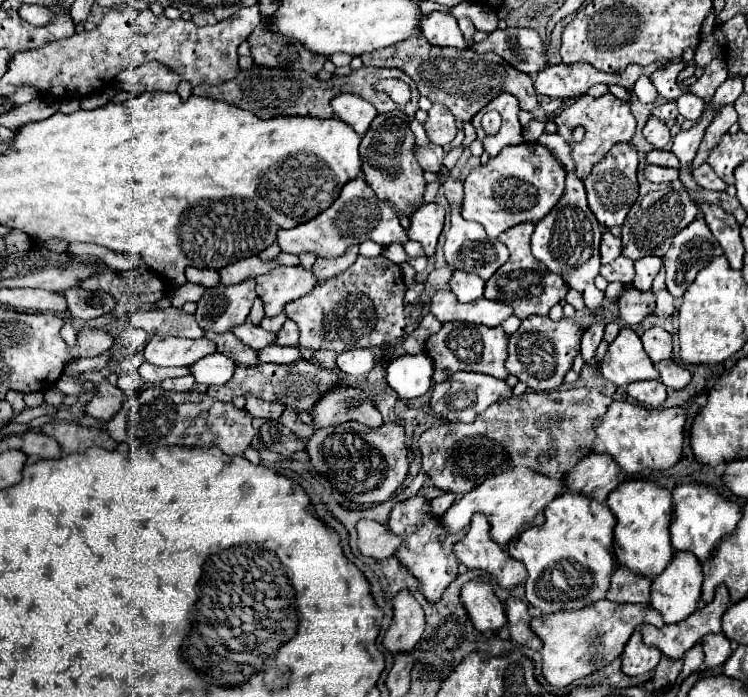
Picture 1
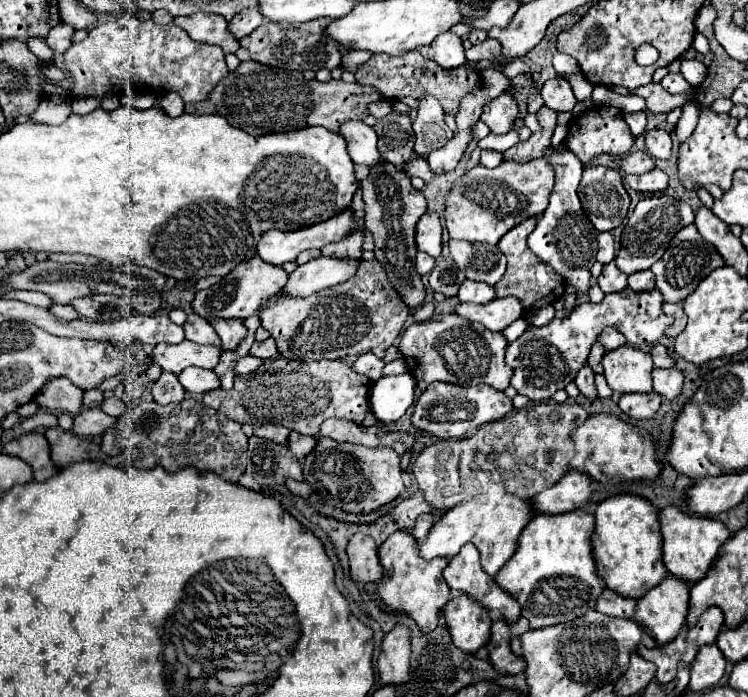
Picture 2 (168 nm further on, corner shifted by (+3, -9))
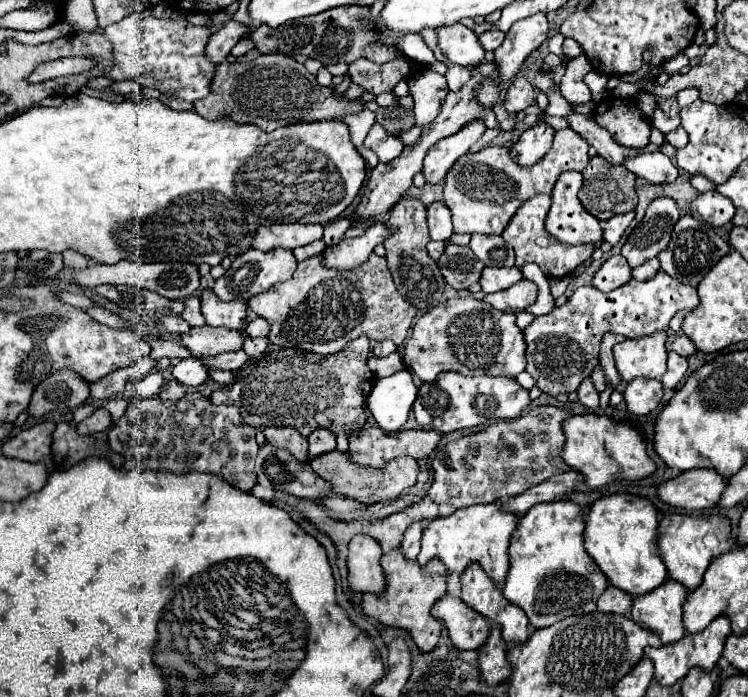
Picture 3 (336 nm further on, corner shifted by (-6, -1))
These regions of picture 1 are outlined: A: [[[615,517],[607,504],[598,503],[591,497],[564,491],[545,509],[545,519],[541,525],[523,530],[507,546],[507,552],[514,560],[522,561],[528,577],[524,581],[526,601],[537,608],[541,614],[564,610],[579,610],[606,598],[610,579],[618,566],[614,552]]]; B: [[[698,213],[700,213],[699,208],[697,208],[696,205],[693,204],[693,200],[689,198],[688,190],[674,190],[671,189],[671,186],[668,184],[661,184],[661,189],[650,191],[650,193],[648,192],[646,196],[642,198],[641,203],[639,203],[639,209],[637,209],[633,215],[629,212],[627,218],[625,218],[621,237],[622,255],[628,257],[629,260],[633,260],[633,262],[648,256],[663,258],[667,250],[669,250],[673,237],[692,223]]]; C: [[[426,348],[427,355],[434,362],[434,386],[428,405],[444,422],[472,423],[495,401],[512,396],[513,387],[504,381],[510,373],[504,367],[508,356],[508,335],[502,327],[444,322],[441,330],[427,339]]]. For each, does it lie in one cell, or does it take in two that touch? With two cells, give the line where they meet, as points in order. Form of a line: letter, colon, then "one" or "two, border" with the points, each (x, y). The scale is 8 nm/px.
A: one
B: one
C: two, border (503, 380), (484, 372), (457, 370), (451, 376), (434, 384)

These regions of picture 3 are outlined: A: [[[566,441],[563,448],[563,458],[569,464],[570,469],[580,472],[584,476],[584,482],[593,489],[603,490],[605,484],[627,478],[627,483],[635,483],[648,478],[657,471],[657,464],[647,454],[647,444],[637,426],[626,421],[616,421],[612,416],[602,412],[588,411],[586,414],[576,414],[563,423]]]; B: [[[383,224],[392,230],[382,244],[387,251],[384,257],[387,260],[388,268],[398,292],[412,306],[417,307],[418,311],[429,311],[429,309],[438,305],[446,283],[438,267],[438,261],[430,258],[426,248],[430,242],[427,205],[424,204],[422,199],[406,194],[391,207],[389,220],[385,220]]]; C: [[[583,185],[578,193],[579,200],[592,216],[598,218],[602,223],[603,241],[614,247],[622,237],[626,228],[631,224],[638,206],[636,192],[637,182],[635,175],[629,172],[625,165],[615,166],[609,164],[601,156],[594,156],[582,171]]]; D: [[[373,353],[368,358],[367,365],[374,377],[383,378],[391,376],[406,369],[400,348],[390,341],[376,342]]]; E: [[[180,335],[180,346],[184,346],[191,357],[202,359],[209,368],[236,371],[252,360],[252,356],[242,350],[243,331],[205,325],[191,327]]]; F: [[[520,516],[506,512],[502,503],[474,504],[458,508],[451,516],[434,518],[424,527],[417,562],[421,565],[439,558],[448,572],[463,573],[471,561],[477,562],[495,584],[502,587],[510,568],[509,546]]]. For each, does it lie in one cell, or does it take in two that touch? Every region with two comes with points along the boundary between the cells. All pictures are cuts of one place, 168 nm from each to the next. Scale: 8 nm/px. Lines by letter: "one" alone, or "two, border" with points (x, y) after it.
A: one
B: one
C: two, border (633, 211), (618, 213), (601, 222)
D: two, border (399, 350), (392, 351), (384, 356), (372, 355)
E: two, border (241, 349), (234, 349), (213, 357), (201, 358)
F: one

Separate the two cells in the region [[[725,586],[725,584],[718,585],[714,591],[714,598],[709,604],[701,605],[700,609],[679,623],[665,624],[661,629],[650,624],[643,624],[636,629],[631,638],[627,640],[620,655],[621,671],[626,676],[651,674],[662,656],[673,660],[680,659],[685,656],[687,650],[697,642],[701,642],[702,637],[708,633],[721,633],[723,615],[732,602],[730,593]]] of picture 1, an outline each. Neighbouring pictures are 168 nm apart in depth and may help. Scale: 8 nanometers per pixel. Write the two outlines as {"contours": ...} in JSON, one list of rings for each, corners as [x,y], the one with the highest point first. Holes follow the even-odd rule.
{"contours":[[[[725,584],[718,585],[714,591],[714,598],[709,604],[701,605],[700,609],[691,613],[689,617],[679,623],[665,624],[661,629],[650,624],[641,625],[640,631],[643,643],[659,648],[663,656],[676,660],[684,657],[685,652],[697,642],[701,642],[702,637],[708,633],[721,633],[723,615],[732,602],[730,593],[725,586]]],[[[638,628],[623,648],[620,655],[620,668],[626,676],[651,674],[662,656],[663,653],[659,648],[643,643],[640,628]]]]}

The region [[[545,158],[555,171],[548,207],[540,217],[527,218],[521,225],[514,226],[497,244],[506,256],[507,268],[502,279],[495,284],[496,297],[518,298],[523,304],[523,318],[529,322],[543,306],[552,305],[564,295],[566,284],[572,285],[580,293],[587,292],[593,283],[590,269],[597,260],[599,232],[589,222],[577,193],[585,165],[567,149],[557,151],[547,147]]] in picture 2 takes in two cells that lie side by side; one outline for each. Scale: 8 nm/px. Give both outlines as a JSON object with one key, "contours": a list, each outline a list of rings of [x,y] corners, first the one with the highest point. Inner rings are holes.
{"contours":[[[[547,147],[545,158],[551,162],[555,171],[555,183],[550,191],[548,207],[537,217],[536,227],[529,234],[527,244],[530,250],[538,256],[541,262],[552,266],[552,269],[562,276],[566,284],[575,287],[578,292],[587,292],[593,283],[590,269],[597,256],[597,235],[599,232],[589,222],[578,199],[579,186],[585,165],[571,150],[557,151]]],[[[537,217],[527,218],[521,225],[516,225],[509,230],[509,233],[501,238],[501,241],[497,244],[498,249],[506,256],[507,268],[502,275],[502,279],[495,284],[496,297],[511,296],[518,298],[519,302],[523,304],[523,318],[529,322],[533,314],[540,311],[543,306],[552,305],[555,300],[562,297],[566,285],[562,276],[557,274],[552,266],[541,262],[527,244],[527,238],[534,231],[536,223]]]]}

